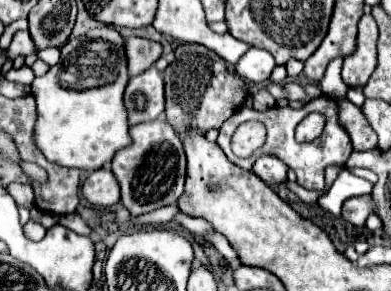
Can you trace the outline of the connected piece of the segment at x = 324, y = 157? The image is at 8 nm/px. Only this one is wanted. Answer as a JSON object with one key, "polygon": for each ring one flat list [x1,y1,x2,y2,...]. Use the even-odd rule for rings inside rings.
{"polygon":[[328,96,316,98,316,100,308,102,304,108,300,108,300,110,294,110,294,108,270,108,268,112,258,112,258,110,254,110,254,108,240,108,238,112,234,112,234,114,222,124,220,136,218,136,218,144,220,144,220,148,224,150,224,154,226,154,236,166,240,166,240,168,244,168,244,170,252,170,254,160,256,160,260,154,274,154,274,156,278,156,288,168,292,168,292,170,296,172,300,186,304,186,306,190,316,190,316,192,322,192,322,190,326,188,324,170,326,170,328,166,332,166,332,164,344,166,346,160,348,160,348,156,352,154,350,136,348,136,348,132,342,128,342,124,338,122,338,104,336,104,334,98,328,98],[310,112,322,112,322,114,326,114,326,118,328,118,326,128,324,128,322,136,316,138,316,140,312,140,312,142,296,142,296,138,294,138,294,128,296,128,298,122,304,120,306,114,310,114],[246,120,260,120,260,122,266,126,268,136,266,136,266,144,264,144,258,152,254,152,250,158,238,158,238,156,234,156,234,152,232,152,232,148,230,148,230,138,232,138,236,126,242,124,242,122,246,122]]}

